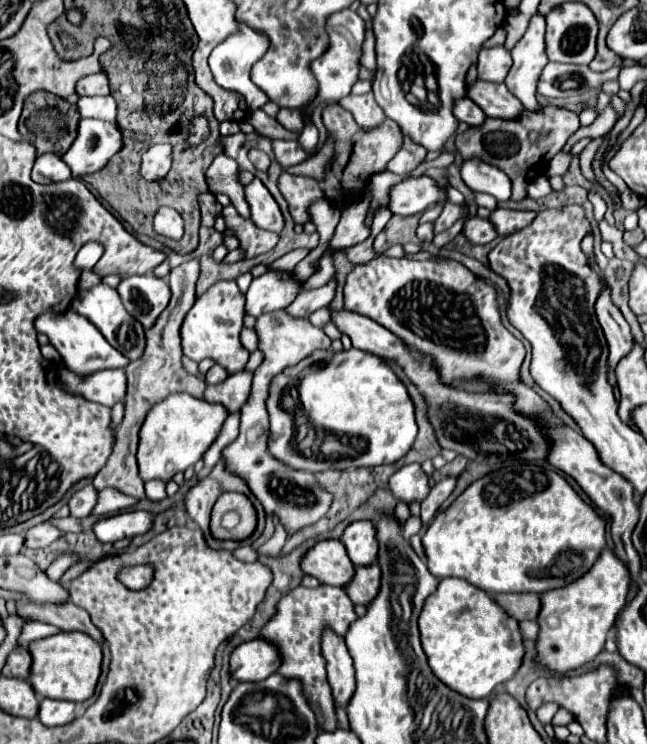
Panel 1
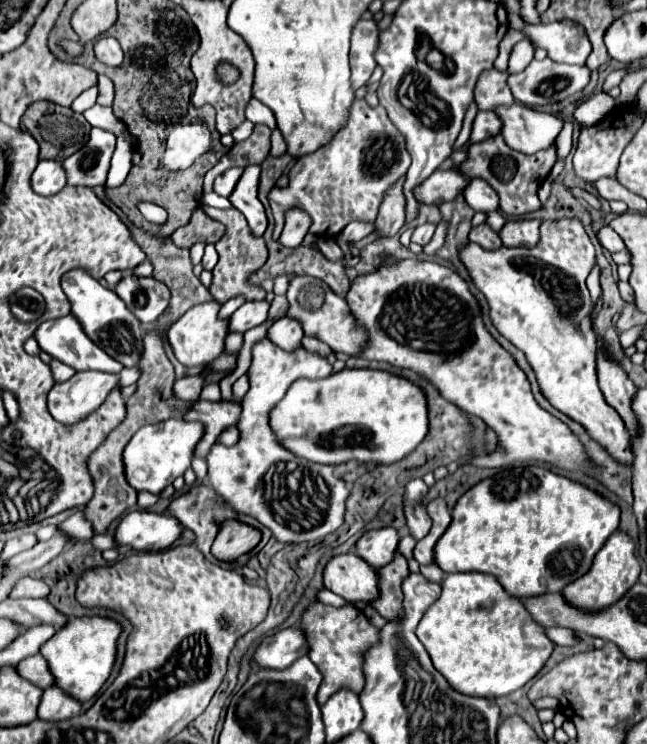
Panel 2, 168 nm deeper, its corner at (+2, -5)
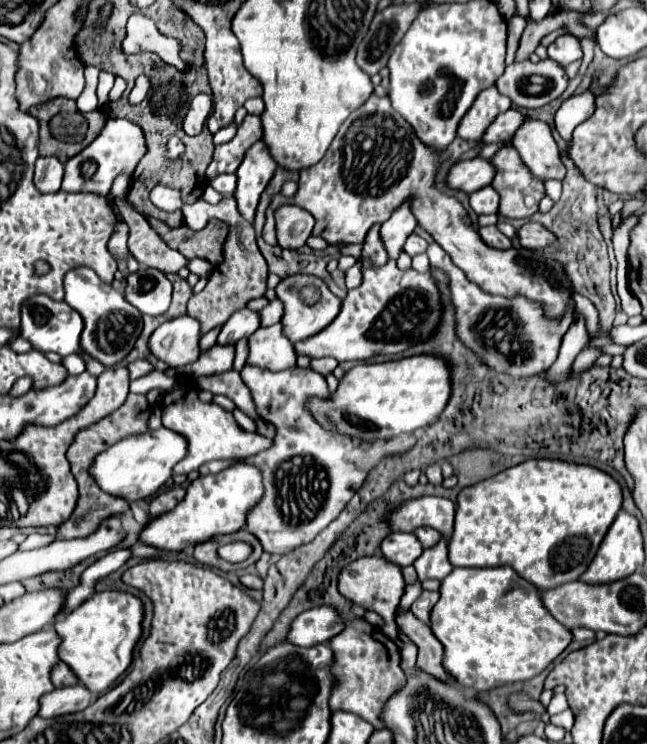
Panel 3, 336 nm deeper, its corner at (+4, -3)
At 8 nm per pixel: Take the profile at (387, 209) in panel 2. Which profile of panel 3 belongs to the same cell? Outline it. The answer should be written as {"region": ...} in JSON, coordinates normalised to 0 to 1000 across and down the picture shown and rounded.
{"region":[[[577,304],[561,328],[558,355],[567,360],[567,358],[592,358],[595,352],[598,352],[598,339],[586,320],[586,304]]]}

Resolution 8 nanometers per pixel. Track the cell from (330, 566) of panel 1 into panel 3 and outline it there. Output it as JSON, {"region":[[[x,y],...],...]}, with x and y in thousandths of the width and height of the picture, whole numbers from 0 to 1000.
{"region":[[[586,747],[555,750],[555,753],[549,753],[549,755],[543,755],[539,761],[530,763],[530,769],[524,774],[524,796],[530,801],[536,801],[543,809],[589,825],[592,833],[598,836],[598,847],[595,847],[598,858],[614,855],[611,820],[614,820],[617,806],[626,796],[626,780],[623,780],[623,769],[620,769],[617,761],[607,761],[604,755],[598,755],[595,750],[586,750]]]}

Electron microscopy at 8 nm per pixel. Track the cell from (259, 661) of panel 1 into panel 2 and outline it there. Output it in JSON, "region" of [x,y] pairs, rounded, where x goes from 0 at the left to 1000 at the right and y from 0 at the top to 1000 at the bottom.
{"region":[[[456,841],[431,847],[419,855],[410,855],[391,879],[391,892],[400,898],[434,901],[453,892],[459,884],[471,882],[478,874],[471,855]]]}

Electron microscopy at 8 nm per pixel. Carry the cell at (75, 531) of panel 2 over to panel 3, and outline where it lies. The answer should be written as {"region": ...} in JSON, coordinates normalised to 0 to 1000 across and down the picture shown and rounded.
{"region":[[[51,718],[39,728],[29,731],[29,739],[48,739],[48,737],[57,737],[57,734],[70,734],[70,731],[82,728],[82,726],[85,726],[85,720],[60,720],[60,718]]]}

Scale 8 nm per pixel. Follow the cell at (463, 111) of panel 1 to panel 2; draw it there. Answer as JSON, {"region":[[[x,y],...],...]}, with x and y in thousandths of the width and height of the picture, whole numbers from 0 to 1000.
{"region":[[[737,151],[734,161],[731,161],[728,191],[753,188],[771,177],[774,177],[774,161],[762,151]]]}

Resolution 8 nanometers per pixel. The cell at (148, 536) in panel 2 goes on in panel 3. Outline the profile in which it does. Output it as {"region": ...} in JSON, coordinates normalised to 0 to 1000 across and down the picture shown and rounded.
{"region":[[[363,624],[338,637],[308,640],[304,645],[292,648],[286,669],[258,691],[233,699],[221,715],[215,718],[221,731],[240,734],[255,742],[286,739],[292,734],[304,734],[323,728],[342,718],[360,718],[379,710],[382,685],[400,677],[406,669],[406,642],[403,632],[388,624]]]}

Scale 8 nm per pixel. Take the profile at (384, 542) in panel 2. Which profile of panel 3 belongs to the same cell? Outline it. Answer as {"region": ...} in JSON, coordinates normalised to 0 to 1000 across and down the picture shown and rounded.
{"region":[[[611,715],[589,728],[589,742],[592,742],[592,750],[598,750],[601,755],[614,761],[632,761],[648,750],[648,745],[654,742],[654,734],[641,723],[641,718]]]}

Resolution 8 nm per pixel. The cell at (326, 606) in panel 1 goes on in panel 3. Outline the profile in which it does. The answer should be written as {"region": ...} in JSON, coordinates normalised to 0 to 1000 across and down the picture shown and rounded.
{"region":[[[533,831],[533,847],[512,858],[509,868],[518,879],[518,925],[509,938],[509,949],[515,954],[549,957],[580,978],[595,978],[595,970],[589,968],[592,949],[607,933],[614,933],[629,919],[626,906],[617,895],[620,879],[614,866],[570,836]]]}

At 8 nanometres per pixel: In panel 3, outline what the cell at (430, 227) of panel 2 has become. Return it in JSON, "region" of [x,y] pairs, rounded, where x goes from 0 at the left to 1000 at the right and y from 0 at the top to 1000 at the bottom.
{"region":[[[635,315],[635,320],[629,320],[626,325],[626,333],[623,333],[635,347],[645,344],[645,341],[654,341],[660,336],[660,325],[654,320],[648,320],[645,315]]]}

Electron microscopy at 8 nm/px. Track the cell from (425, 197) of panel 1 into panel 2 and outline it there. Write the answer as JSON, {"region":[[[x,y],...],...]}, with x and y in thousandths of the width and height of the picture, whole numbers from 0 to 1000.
{"region":[[[675,228],[669,237],[645,250],[645,269],[651,274],[685,274],[691,269],[703,269],[706,261],[716,258],[725,239],[716,237],[709,228]]]}

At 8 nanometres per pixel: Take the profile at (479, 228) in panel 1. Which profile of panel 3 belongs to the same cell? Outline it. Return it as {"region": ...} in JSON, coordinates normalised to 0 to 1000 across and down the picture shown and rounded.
{"region":[[[768,304],[743,306],[740,315],[743,315],[743,320],[747,320],[756,331],[762,331],[762,333],[790,333],[790,331],[793,331],[793,325],[790,325]]]}

